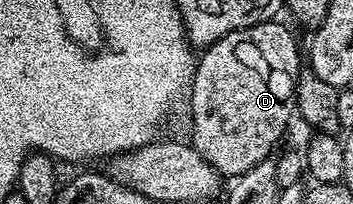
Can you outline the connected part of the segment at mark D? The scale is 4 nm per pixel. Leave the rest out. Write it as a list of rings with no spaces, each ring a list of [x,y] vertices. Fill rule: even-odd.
[[[281,20],[265,21],[259,25],[252,27],[244,27],[240,31],[232,31],[228,35],[224,35],[216,43],[205,46],[206,53],[197,58],[194,66],[194,76],[188,86],[188,94],[190,93],[190,125],[194,128],[194,138],[192,144],[194,150],[197,151],[202,158],[212,166],[217,173],[221,173],[223,178],[237,179],[243,177],[248,171],[252,171],[252,167],[256,167],[256,163],[260,163],[265,157],[271,156],[278,145],[278,140],[286,133],[286,124],[290,121],[290,116],[295,116],[295,78],[296,70],[299,68],[298,63],[298,41],[281,25]]]

